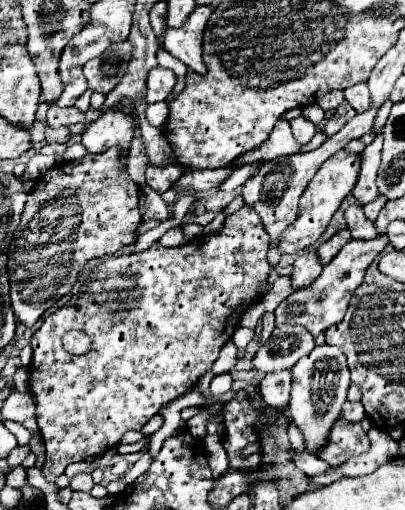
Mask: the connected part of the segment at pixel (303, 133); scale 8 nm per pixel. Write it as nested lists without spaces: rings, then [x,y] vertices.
[[[298,116],[294,120],[290,120],[290,126],[292,126],[292,132],[294,132],[294,138],[300,142],[300,144],[306,144],[312,140],[312,136],[316,134],[316,126],[306,120],[304,116]]]

